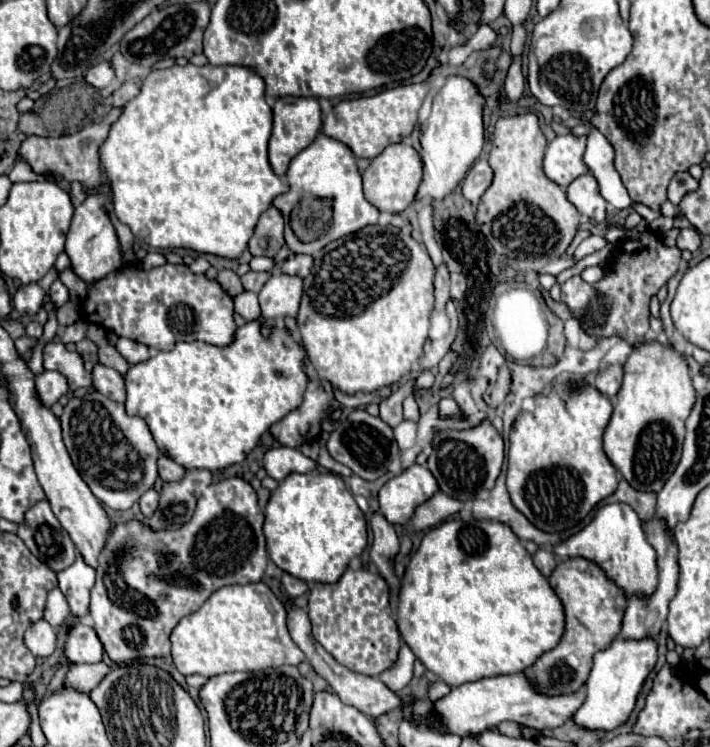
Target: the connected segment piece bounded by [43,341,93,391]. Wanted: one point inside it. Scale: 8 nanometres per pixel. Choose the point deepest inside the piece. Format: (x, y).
(57, 358)

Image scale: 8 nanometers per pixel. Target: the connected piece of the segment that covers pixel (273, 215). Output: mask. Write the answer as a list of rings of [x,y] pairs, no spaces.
[[[269,207],[257,221],[257,227],[249,239],[251,255],[273,257],[285,243],[283,239],[283,225],[285,219],[275,207]]]

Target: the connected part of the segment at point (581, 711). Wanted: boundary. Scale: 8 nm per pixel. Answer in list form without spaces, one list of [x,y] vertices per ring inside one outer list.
[[[615,639],[609,649],[599,651],[593,657],[593,667],[589,679],[585,683],[585,701],[573,715],[577,727],[587,731],[615,731],[623,727],[637,703],[641,687],[647,675],[653,671],[657,663],[657,641],[641,639],[641,641],[623,641]]]

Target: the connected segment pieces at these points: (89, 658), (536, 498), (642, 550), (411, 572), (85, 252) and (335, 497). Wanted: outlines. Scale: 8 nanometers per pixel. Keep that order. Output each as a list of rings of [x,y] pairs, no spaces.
[[[79,621],[71,625],[65,633],[65,657],[71,663],[99,663],[103,645],[97,633]]]
[[[587,381],[577,391],[563,383],[555,385],[547,397],[537,397],[535,411],[521,413],[513,423],[507,491],[517,511],[541,531],[571,531],[601,499],[615,493],[617,471],[603,451],[603,433],[611,411],[611,401]]]
[[[625,503],[601,507],[595,519],[583,531],[559,543],[553,553],[561,559],[585,557],[597,563],[627,597],[635,595],[635,591],[655,591],[655,583],[659,583],[659,569],[655,567],[655,549],[647,543],[647,535],[643,535],[641,519]]]
[[[449,519],[449,521],[445,521],[445,523],[433,527],[431,531],[425,533],[417,553],[411,557],[411,561],[409,561],[409,565],[405,569],[405,575],[401,579],[401,591],[399,591],[397,625],[399,625],[399,633],[401,633],[403,641],[415,653],[415,657],[431,673],[435,673],[441,681],[445,681],[451,687],[459,687],[459,685],[469,683],[469,681],[479,681],[479,679],[495,677],[495,675],[513,675],[513,673],[521,673],[527,667],[531,667],[535,663],[535,659],[539,659],[545,651],[551,651],[559,643],[559,637],[561,637],[563,625],[565,625],[565,615],[563,615],[563,605],[561,605],[559,597],[551,589],[549,581],[533,565],[533,557],[521,545],[519,537],[511,531],[511,527],[507,527],[505,523],[483,521],[483,519],[475,519],[471,523],[465,523],[461,519]]]
[[[101,191],[87,193],[85,203],[81,203],[75,209],[73,221],[71,221],[71,227],[69,227],[65,253],[71,259],[73,273],[79,279],[83,279],[83,281],[97,281],[97,279],[109,275],[111,271],[117,271],[117,269],[123,267],[123,259],[121,259],[121,251],[119,251],[119,241],[117,241],[115,229],[113,229],[109,217],[103,211],[105,201],[107,199],[105,199],[105,195]]]
[[[293,473],[271,493],[265,507],[263,533],[271,561],[285,573],[303,581],[337,583],[349,561],[367,545],[365,515],[349,487],[333,473]]]

